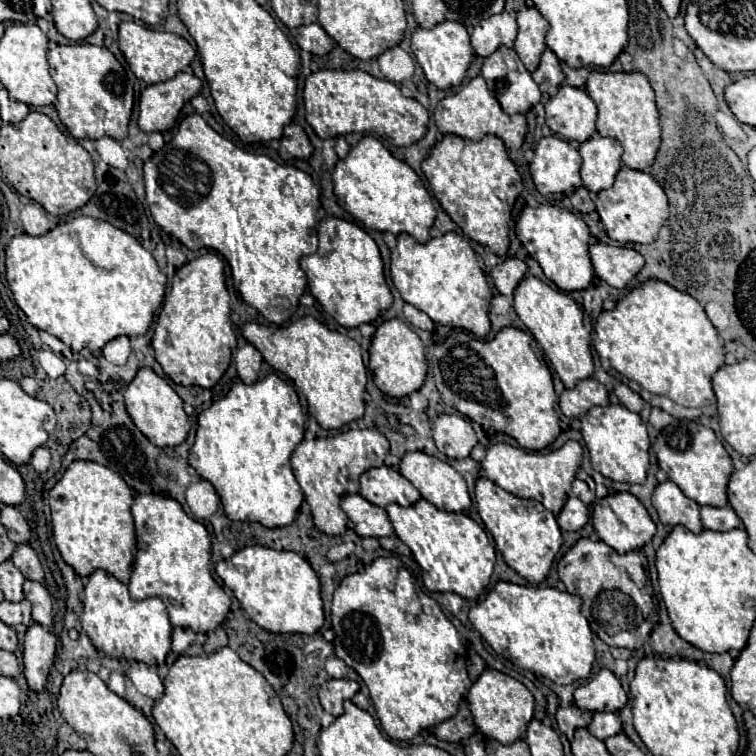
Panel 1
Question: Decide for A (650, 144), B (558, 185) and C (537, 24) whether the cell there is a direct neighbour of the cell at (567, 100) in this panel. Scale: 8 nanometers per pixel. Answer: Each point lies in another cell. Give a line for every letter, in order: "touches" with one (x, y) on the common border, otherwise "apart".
A: touches (596, 108)
B: touches (562, 138)
C: apart

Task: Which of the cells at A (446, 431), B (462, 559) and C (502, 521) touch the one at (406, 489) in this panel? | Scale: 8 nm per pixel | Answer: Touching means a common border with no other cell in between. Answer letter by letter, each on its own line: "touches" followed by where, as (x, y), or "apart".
A: apart
B: touches (402, 505)
C: apart

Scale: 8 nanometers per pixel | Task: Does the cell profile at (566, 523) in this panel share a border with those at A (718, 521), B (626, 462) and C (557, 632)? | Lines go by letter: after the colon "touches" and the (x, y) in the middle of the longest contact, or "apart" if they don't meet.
A: apart
B: apart
C: apart

